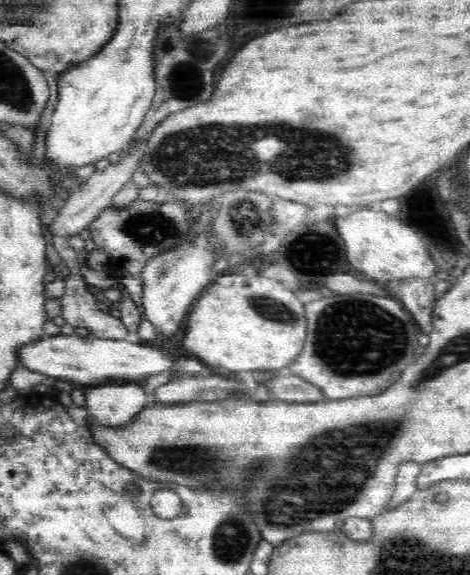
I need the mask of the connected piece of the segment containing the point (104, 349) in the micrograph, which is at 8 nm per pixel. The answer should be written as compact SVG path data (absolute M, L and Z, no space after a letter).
M89 334L87 337L79 335L53 335L49 340L30 342L19 345L16 358L27 366L27 370L43 374L54 379L69 381L76 386L97 386L111 382L137 382L154 375L173 375L173 365L176 360L161 348L152 347L134 338L128 340L107 340Z

